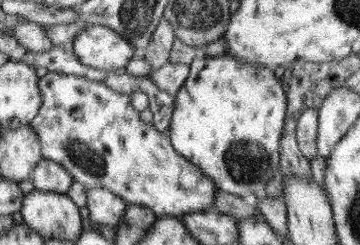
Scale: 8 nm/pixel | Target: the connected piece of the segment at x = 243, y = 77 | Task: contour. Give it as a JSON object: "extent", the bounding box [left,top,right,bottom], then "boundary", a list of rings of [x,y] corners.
{"extent":[166,47,288,199],"boundary":[[[196,47],[188,79],[174,97],[175,107],[166,132],[174,150],[212,179],[218,190],[245,199],[263,197],[266,185],[281,174],[279,146],[287,111],[288,96],[274,70],[237,62],[236,57],[226,52],[208,56],[203,48]]]}

